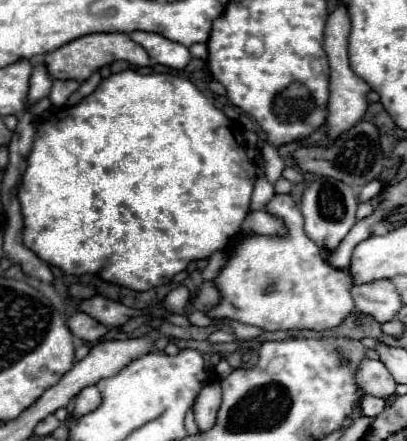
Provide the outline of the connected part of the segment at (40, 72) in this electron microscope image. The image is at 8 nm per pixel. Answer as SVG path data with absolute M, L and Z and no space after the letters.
M37 65L31 75L31 87L29 87L29 103L35 103L49 95L51 89L51 77L47 75L45 65Z

